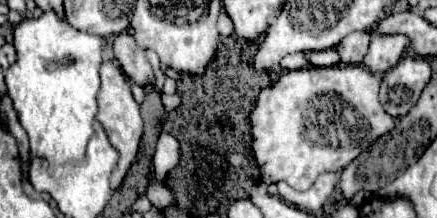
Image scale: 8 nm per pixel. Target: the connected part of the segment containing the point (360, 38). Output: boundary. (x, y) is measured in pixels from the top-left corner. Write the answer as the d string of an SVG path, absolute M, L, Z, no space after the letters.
M365 30L365 32L351 32L349 36L345 36L345 38L337 44L335 50L339 52L343 64L357 66L357 64L363 62L365 54L367 54L369 42L371 42L369 30Z

